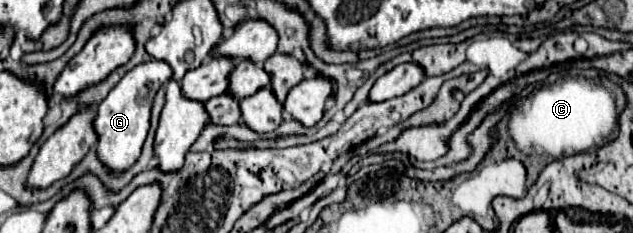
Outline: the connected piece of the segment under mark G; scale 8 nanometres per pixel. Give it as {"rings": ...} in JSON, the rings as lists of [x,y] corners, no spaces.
{"rings":[[[149,60],[133,70],[129,70],[119,84],[109,92],[109,96],[99,104],[97,108],[97,118],[93,122],[95,132],[99,136],[97,142],[97,154],[99,158],[111,166],[115,172],[127,170],[141,154],[141,146],[145,142],[147,130],[149,130],[149,116],[151,116],[151,104],[161,88],[169,78],[173,76],[173,70],[167,62],[161,60]]]}

